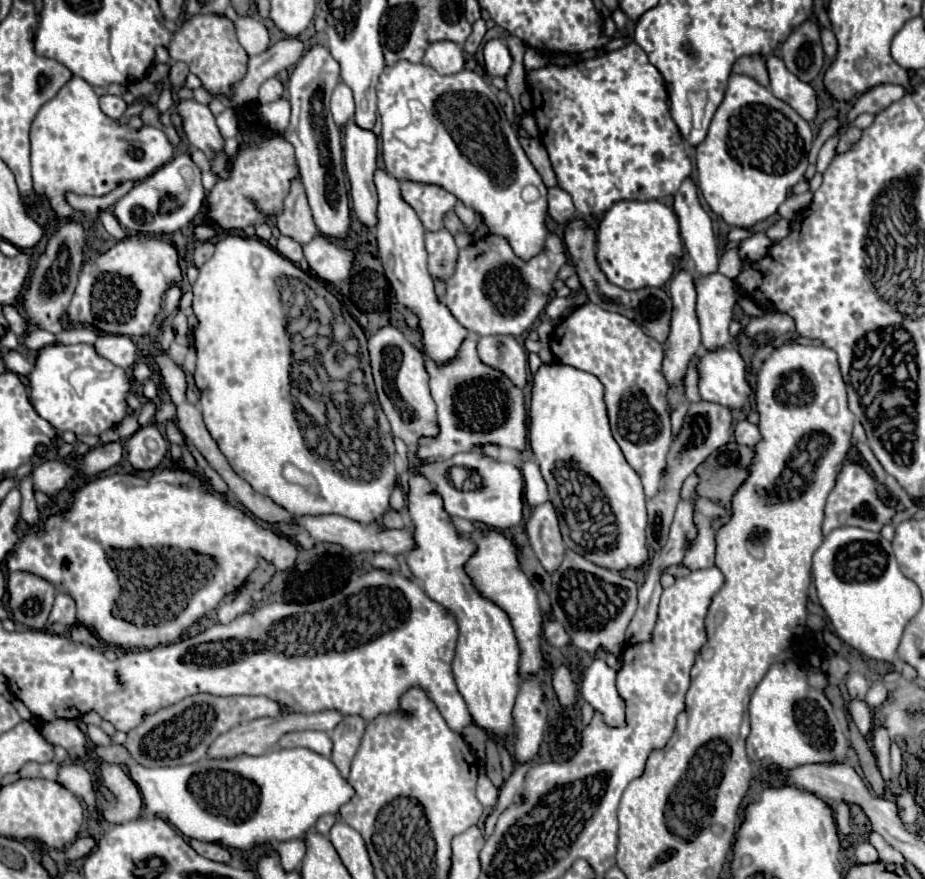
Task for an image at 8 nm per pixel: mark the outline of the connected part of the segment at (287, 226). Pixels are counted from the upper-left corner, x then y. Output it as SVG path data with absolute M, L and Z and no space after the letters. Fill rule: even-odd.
M296 176L290 184L290 192L284 198L284 208L276 218L276 226L280 228L280 232L284 236L290 236L290 238L298 240L300 244L310 242L314 238L314 234L318 234L300 176Z

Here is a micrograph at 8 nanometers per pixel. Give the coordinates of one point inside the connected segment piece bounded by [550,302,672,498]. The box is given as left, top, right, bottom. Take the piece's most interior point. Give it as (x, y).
(628, 363)

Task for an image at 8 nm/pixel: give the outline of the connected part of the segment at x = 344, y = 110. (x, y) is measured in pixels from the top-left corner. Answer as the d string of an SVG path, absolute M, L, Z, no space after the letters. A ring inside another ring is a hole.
M340 82L340 84L334 88L330 108L332 108L334 122L336 122L338 126L344 126L344 124L354 116L354 96L352 96L352 90L350 90L344 82Z

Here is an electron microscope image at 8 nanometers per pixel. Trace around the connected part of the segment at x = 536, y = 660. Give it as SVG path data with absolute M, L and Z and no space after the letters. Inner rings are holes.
M480 530L470 536L474 544L478 546L478 552L468 560L466 572L474 580L474 586L490 600L494 600L512 620L522 658L520 658L520 672L522 674L536 674L542 672L546 666L546 660L540 650L540 636L542 636L542 614L536 598L536 590L526 578L526 574L518 568L516 560L516 548L514 544L504 538L496 530Z

